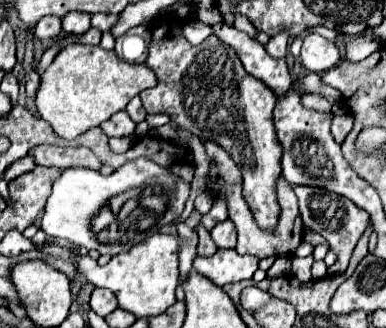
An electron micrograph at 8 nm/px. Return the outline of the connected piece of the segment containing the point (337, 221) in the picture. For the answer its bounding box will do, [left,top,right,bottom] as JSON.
[293,187,369,275]

